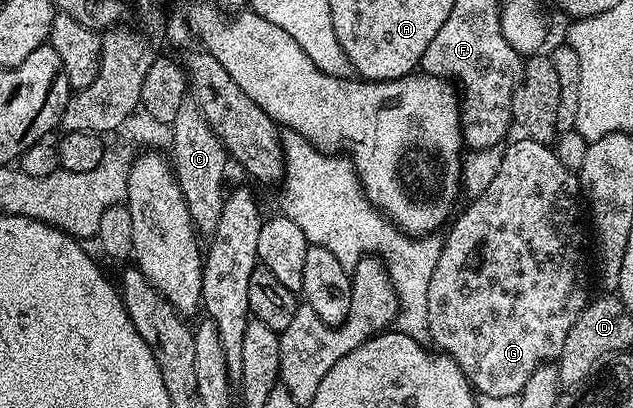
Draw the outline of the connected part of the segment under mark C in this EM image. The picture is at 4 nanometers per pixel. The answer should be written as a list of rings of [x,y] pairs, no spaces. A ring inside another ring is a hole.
[[[190,98],[180,106],[180,114],[176,114],[168,132],[170,132],[168,156],[172,161],[174,175],[178,177],[180,190],[184,194],[190,221],[203,237],[210,238],[220,226],[220,214],[226,201],[224,191],[222,192],[222,183],[226,180],[226,164],[228,165],[226,147],[222,145],[212,126],[208,126],[197,104]]]

